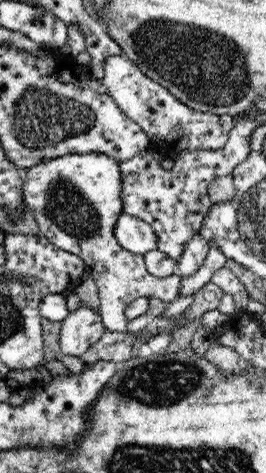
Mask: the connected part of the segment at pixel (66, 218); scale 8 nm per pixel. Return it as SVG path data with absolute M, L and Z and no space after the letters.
M100 153L66 154L49 159L47 162L36 164L23 172L24 203L35 211L35 221L40 234L46 236L52 244L61 250L80 256L86 264L86 271L90 273L98 288L98 309L103 320L104 328L112 332L126 332L129 320L125 317L125 310L129 303L139 297L159 297L162 301L172 303L178 297L181 278L178 273L168 277L156 277L145 266L143 255L136 255L124 249L116 241L115 223L123 212L121 196L122 180L119 162L109 155Z

